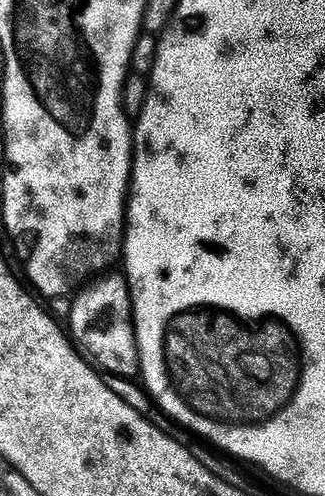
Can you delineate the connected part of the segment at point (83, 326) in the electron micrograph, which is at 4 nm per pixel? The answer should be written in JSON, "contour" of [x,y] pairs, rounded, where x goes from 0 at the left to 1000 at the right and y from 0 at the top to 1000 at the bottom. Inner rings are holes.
{"contour":[[[382,556],[332,558],[265,573],[222,601],[225,625],[206,655],[218,665],[222,685],[326,754],[418,762],[434,750],[434,718],[422,706],[422,659],[409,651],[409,593],[400,591],[394,565]],[[323,563],[326,567],[311,567]]]}

